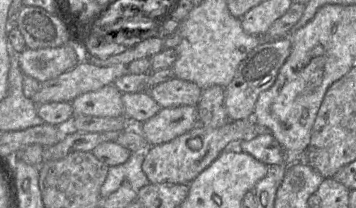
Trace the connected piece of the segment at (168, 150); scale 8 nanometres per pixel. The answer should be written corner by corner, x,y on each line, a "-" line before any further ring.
249,119
228,121
219,128
207,128
200,124
170,142
149,147
145,152
142,170
150,183
191,183
203,170
210,166
220,154
230,148
236,148
242,141
251,140
268,130

